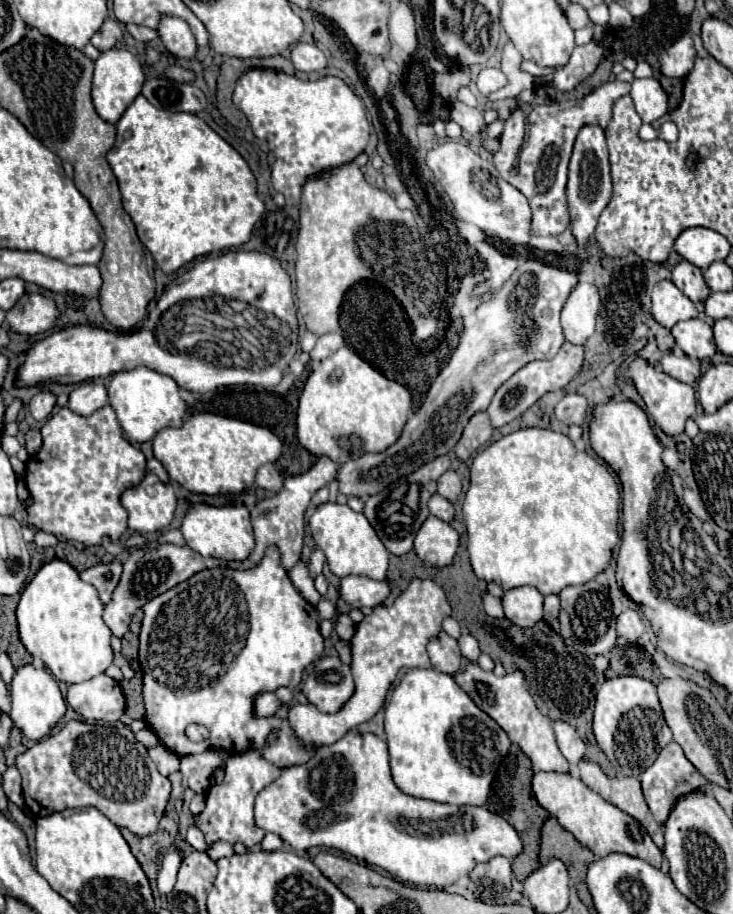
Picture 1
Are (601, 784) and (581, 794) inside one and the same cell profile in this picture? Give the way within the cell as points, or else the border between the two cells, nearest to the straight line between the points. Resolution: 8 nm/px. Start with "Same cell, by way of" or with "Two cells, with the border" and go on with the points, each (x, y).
Two cells, with the border (576, 773), (589, 789), (603, 797), (607, 803), (619, 807), (621, 811), (636, 819), (642, 825), (642, 828), (649, 832), (653, 843), (655, 843)

